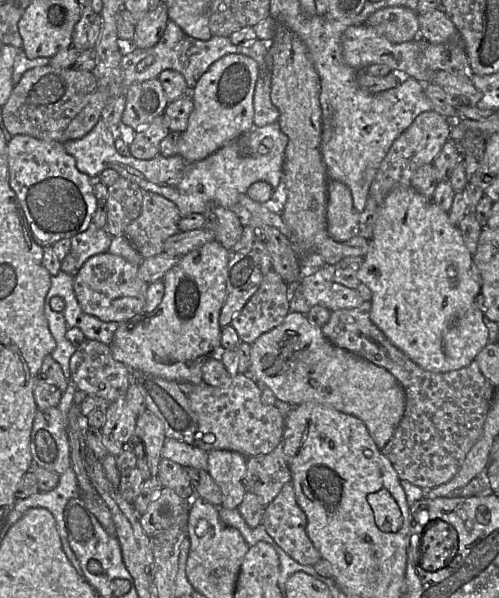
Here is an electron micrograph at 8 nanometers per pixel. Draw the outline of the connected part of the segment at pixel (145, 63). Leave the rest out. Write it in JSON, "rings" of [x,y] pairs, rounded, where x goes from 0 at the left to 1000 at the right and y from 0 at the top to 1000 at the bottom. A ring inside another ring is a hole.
{"rings":[[[339,33],[327,59],[311,77],[279,82],[267,75],[251,75],[251,87],[242,97],[244,142],[248,149],[255,149],[271,139],[317,132],[319,124],[329,117],[351,117],[367,125],[375,145],[383,152],[419,112],[455,90],[485,90],[509,99],[517,110],[527,109],[537,72],[513,65],[499,75],[471,75],[457,62],[439,60],[425,60],[419,67],[405,69],[381,62],[355,40]]]}

